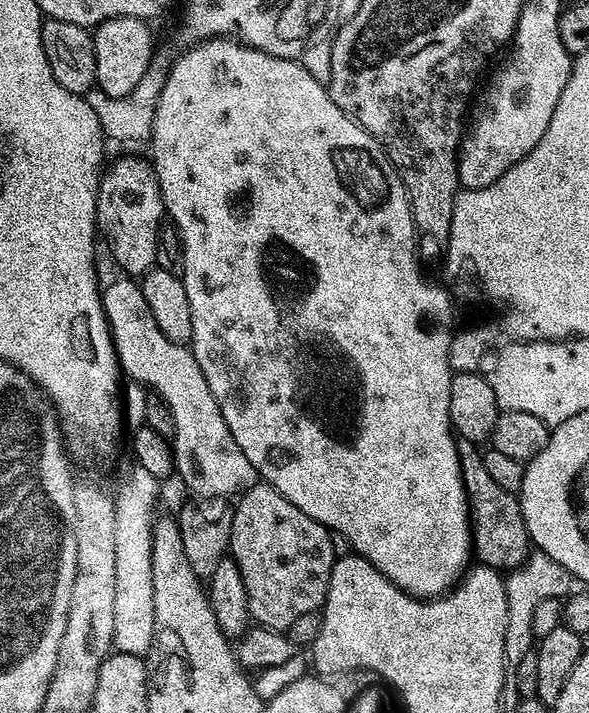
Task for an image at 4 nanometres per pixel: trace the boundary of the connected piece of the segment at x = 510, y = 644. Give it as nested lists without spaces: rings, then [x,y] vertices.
[[[543,550],[529,553],[521,566],[513,569],[505,579],[507,604],[506,638],[503,639],[505,663],[512,668],[520,663],[524,654],[533,649],[536,637],[533,634],[533,620],[535,607],[539,602],[565,597],[572,586],[572,574],[565,567],[554,561]]]

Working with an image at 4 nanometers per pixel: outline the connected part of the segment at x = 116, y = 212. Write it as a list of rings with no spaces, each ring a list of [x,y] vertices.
[[[124,156],[121,160],[110,164],[103,169],[100,178],[100,189],[96,199],[96,226],[103,243],[104,240],[108,243],[109,254],[116,259],[117,266],[124,271],[121,273],[132,278],[140,278],[156,264],[156,239],[166,216],[164,200],[160,197],[160,183],[155,168],[147,159],[139,160],[136,156]]]

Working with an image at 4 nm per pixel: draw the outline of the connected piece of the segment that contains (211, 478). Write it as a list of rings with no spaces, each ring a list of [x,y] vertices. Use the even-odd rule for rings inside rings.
[[[120,278],[124,280],[112,280],[105,283],[102,288],[104,301],[104,313],[106,322],[112,331],[112,341],[116,347],[116,357],[120,363],[120,371],[129,381],[143,384],[148,390],[163,400],[174,418],[175,436],[171,437],[170,443],[174,453],[174,472],[182,483],[188,487],[189,497],[200,502],[210,500],[222,500],[236,498],[248,491],[253,484],[257,483],[258,473],[254,466],[250,466],[250,458],[242,454],[242,446],[234,442],[234,434],[230,434],[230,426],[226,426],[226,418],[222,418],[222,410],[210,394],[210,385],[206,383],[206,374],[202,374],[202,366],[194,358],[191,347],[170,342],[162,330],[158,330],[158,322],[154,322],[154,313],[142,294],[139,283],[132,278]]]

